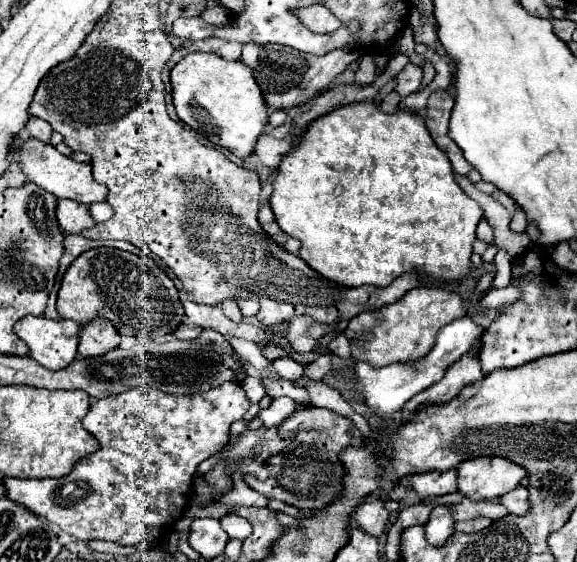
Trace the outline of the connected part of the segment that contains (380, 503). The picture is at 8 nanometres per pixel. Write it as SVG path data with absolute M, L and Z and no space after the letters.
M375 498L365 504L361 504L355 510L355 522L371 536L383 534L387 522L389 522L389 510L385 508L387 498Z

